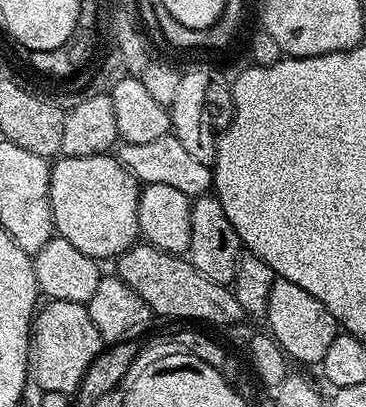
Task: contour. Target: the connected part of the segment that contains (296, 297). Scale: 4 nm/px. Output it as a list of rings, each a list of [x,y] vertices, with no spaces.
[[[277,277],[270,288],[270,304],[266,315],[267,329],[276,343],[282,347],[293,363],[314,362],[320,364],[326,356],[326,350],[338,335],[336,317],[328,311],[306,288],[298,288],[290,280]]]

